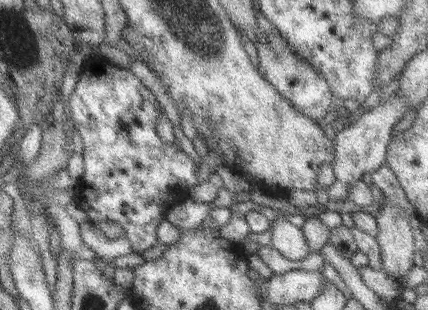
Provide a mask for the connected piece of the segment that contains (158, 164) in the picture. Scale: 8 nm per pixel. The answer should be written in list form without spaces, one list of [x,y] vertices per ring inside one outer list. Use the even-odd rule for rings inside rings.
[[[95,55],[88,57],[78,76],[79,80],[75,81],[74,90],[68,99],[74,129],[77,129],[77,133],[79,133],[81,143],[83,144],[83,153],[81,154],[83,159],[83,173],[77,178],[78,184],[76,188],[79,199],[82,199],[80,208],[86,212],[88,221],[91,223],[105,223],[106,221],[116,223],[120,229],[122,229],[121,237],[125,236],[128,238],[131,251],[136,253],[145,251],[145,249],[149,249],[153,247],[153,245],[158,244],[155,229],[157,229],[158,224],[162,221],[162,217],[164,217],[168,208],[172,204],[186,200],[189,197],[187,190],[197,184],[195,172],[198,166],[187,154],[176,149],[169,150],[167,145],[159,139],[159,136],[155,133],[155,124],[158,122],[158,117],[163,114],[161,108],[157,100],[155,100],[155,97],[141,84],[141,81],[133,75],[129,69],[110,64],[101,55]]]

